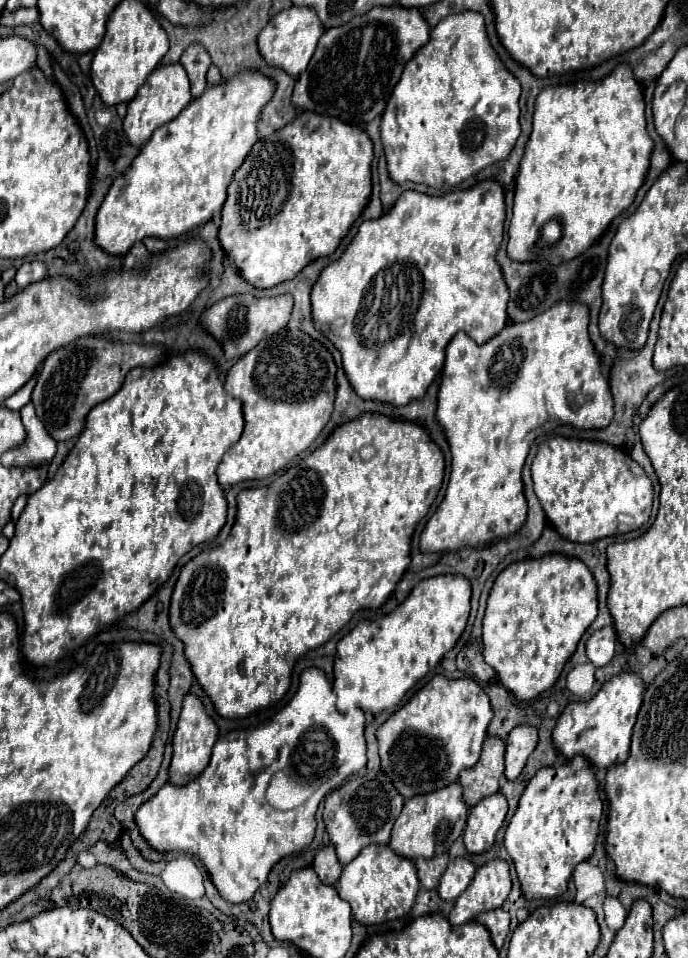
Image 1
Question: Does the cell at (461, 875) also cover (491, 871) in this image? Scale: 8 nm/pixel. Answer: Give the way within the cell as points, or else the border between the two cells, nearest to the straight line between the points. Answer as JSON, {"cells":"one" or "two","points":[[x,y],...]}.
{"cells":"two","points":[[454,901],[457,900],[457,897],[459,897],[461,893],[464,893],[467,890],[467,887],[471,884],[474,874],[476,873],[476,868]]}

